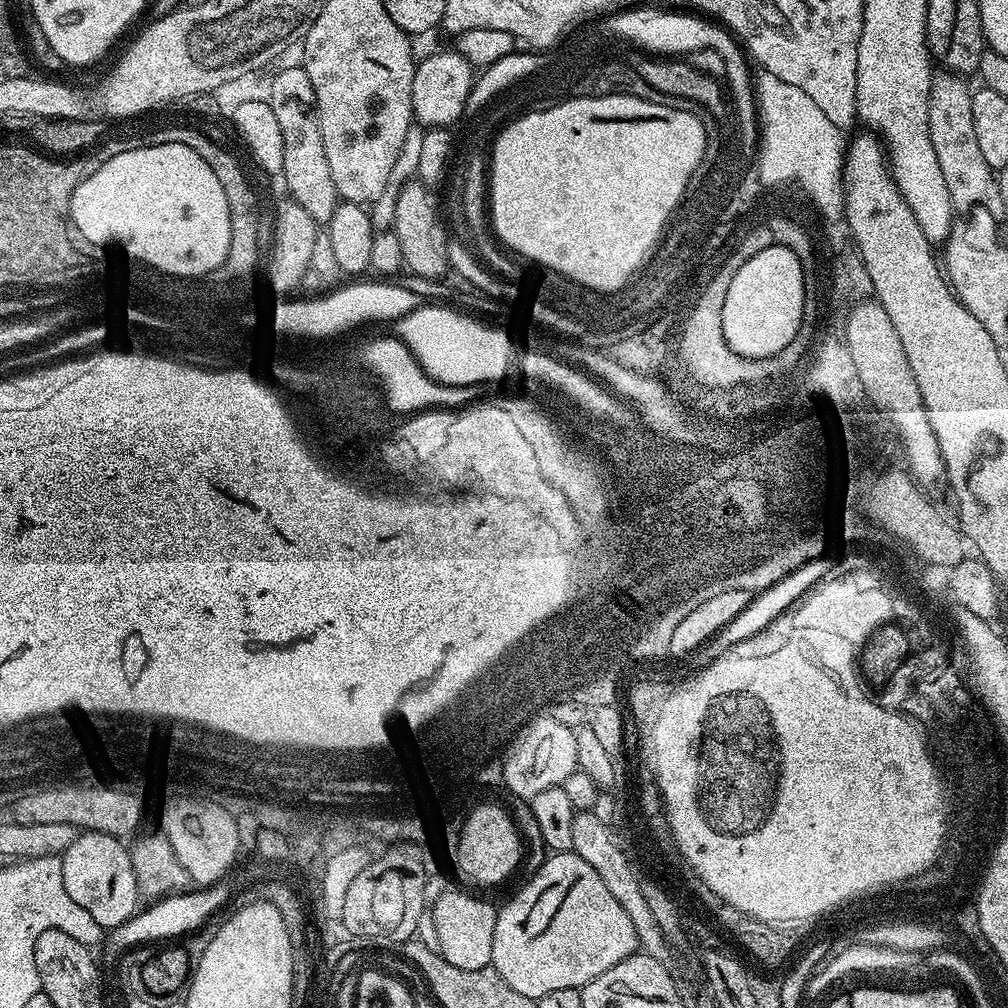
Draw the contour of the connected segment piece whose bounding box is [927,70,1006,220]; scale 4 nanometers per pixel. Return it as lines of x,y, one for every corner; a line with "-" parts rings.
947,70
939,71
932,77
927,108
931,145
937,155
953,209
957,213
968,214
975,208
985,208
995,220
1000,220
1006,213
999,181
978,147
978,136
974,129
973,89
968,88
963,80
961,75

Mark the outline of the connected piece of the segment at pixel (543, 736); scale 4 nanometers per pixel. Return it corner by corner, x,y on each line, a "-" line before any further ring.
545,721
535,724
527,732
526,737
513,751
512,759
508,759
507,769
503,772
502,784
524,802
531,801
534,794
542,794
542,790
550,790
564,785
566,778
577,770
578,750
575,749
575,734
571,727
560,721

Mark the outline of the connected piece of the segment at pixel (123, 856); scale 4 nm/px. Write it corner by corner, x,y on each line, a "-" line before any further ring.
81,831
71,841
60,856
62,864
62,882
66,886
66,894
98,922
101,930
111,930
126,923
136,915
141,903
140,887
134,874
131,851
123,839
107,836
101,832

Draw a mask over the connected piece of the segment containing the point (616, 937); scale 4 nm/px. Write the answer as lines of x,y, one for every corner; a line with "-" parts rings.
557,852
525,882
520,893
496,913
491,967
518,994
540,1000
542,994
567,988
583,989
593,978
618,966
637,951
638,941
630,914
618,906
618,898
606,890
606,882
598,878
598,870
590,866
577,852

